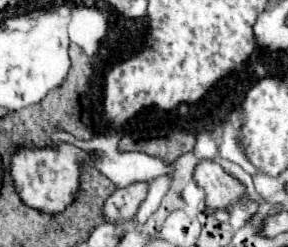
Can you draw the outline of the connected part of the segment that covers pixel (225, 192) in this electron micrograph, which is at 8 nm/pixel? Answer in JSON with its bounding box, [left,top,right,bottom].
[193,161,245,209]

